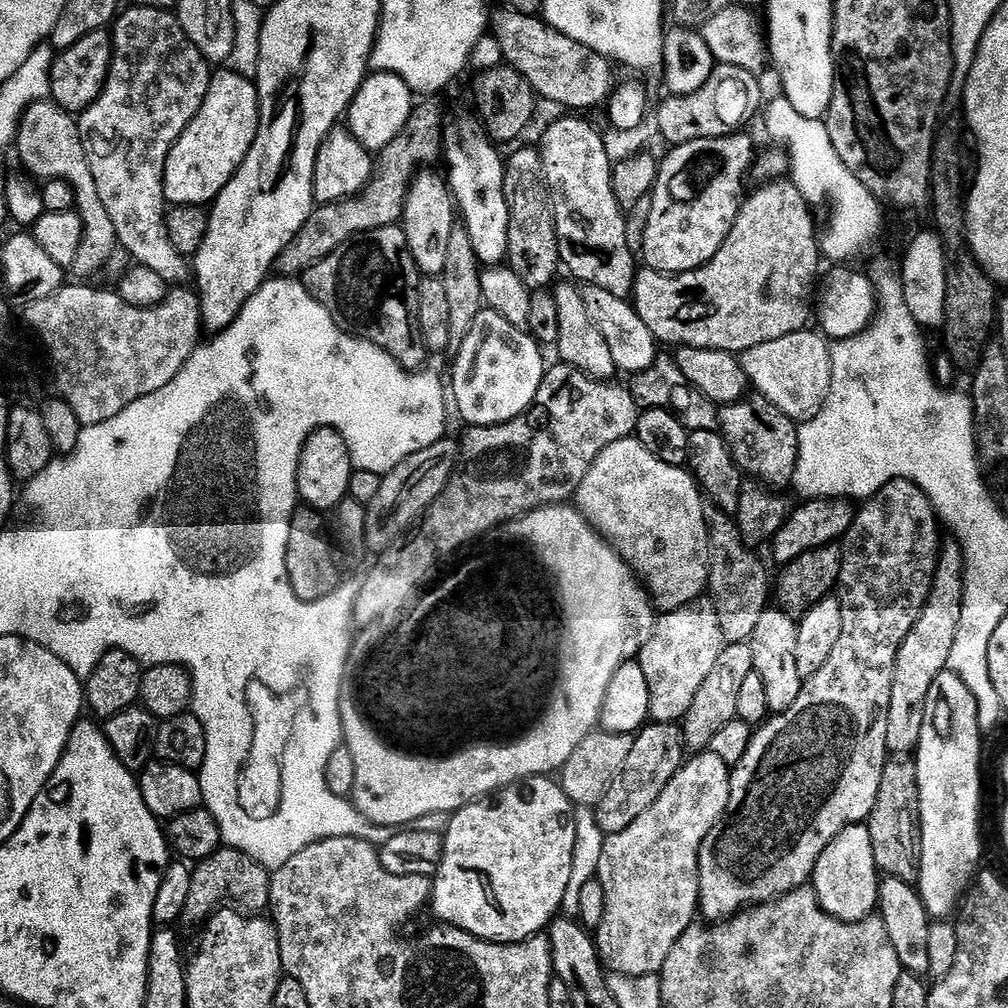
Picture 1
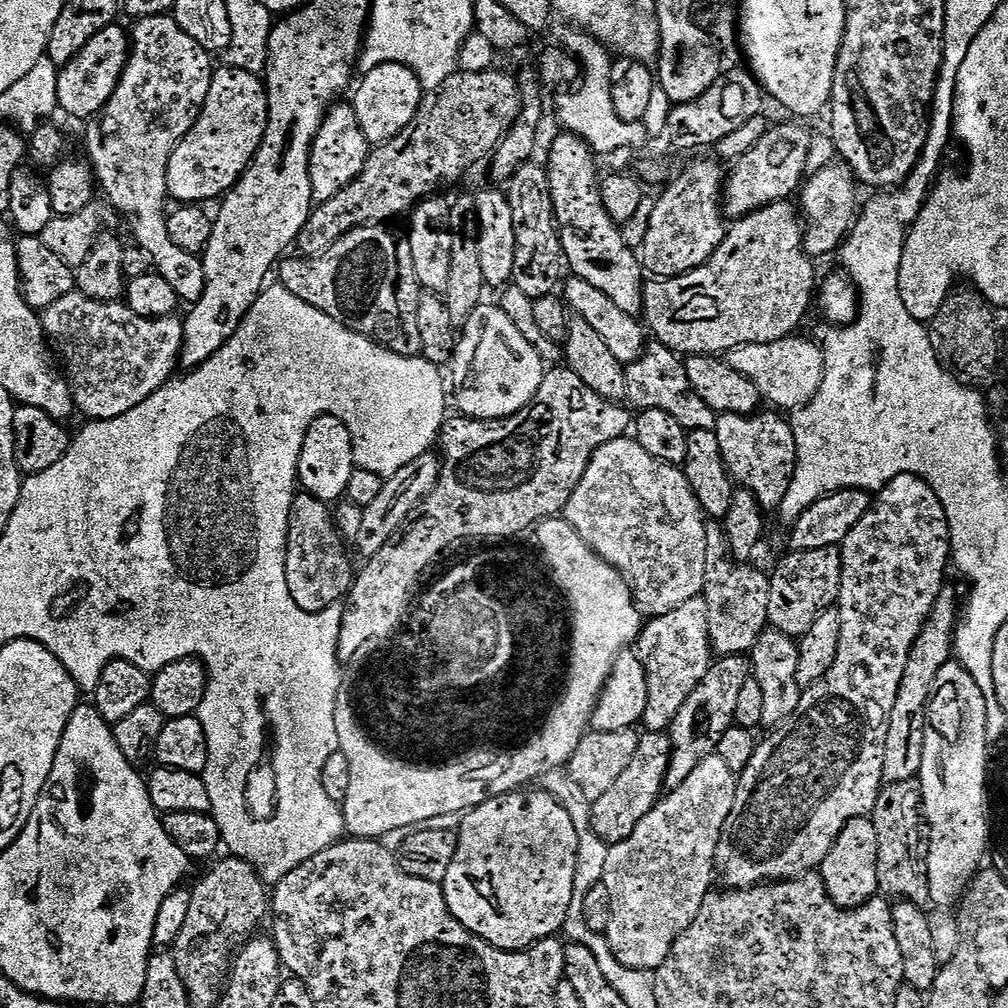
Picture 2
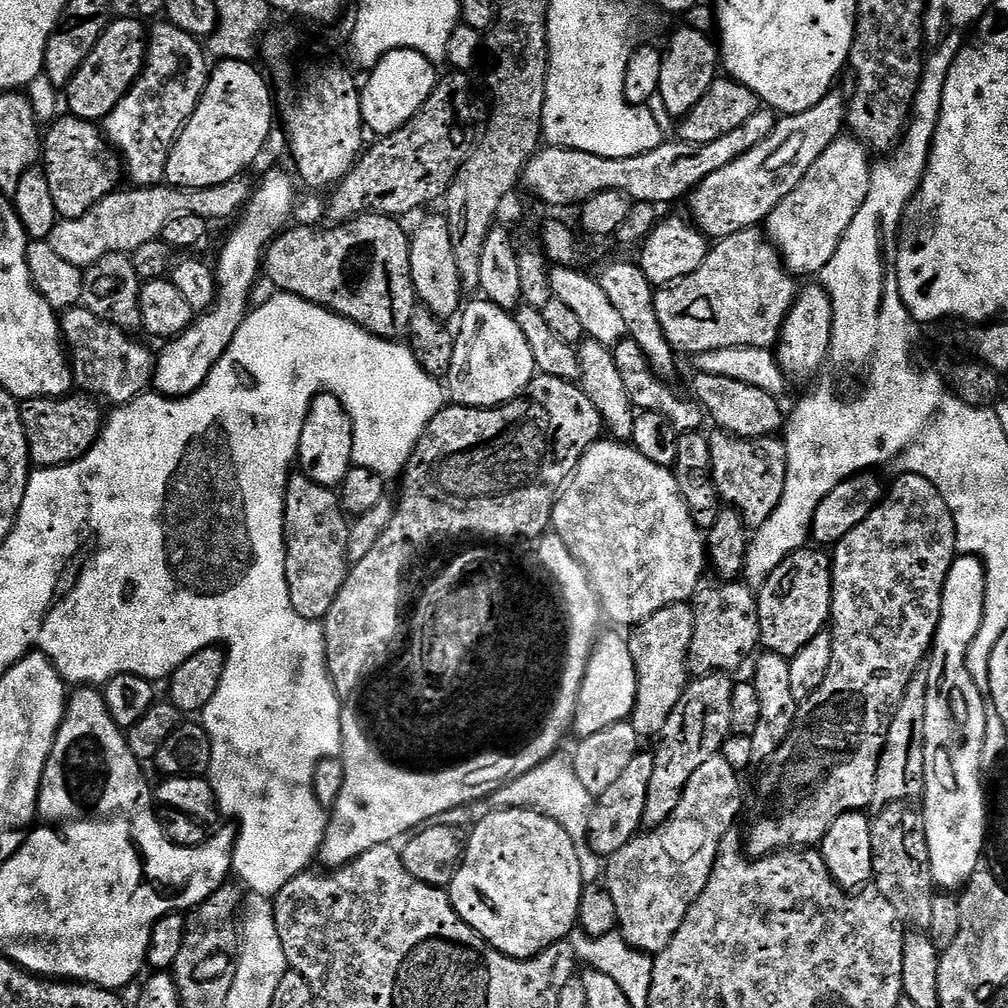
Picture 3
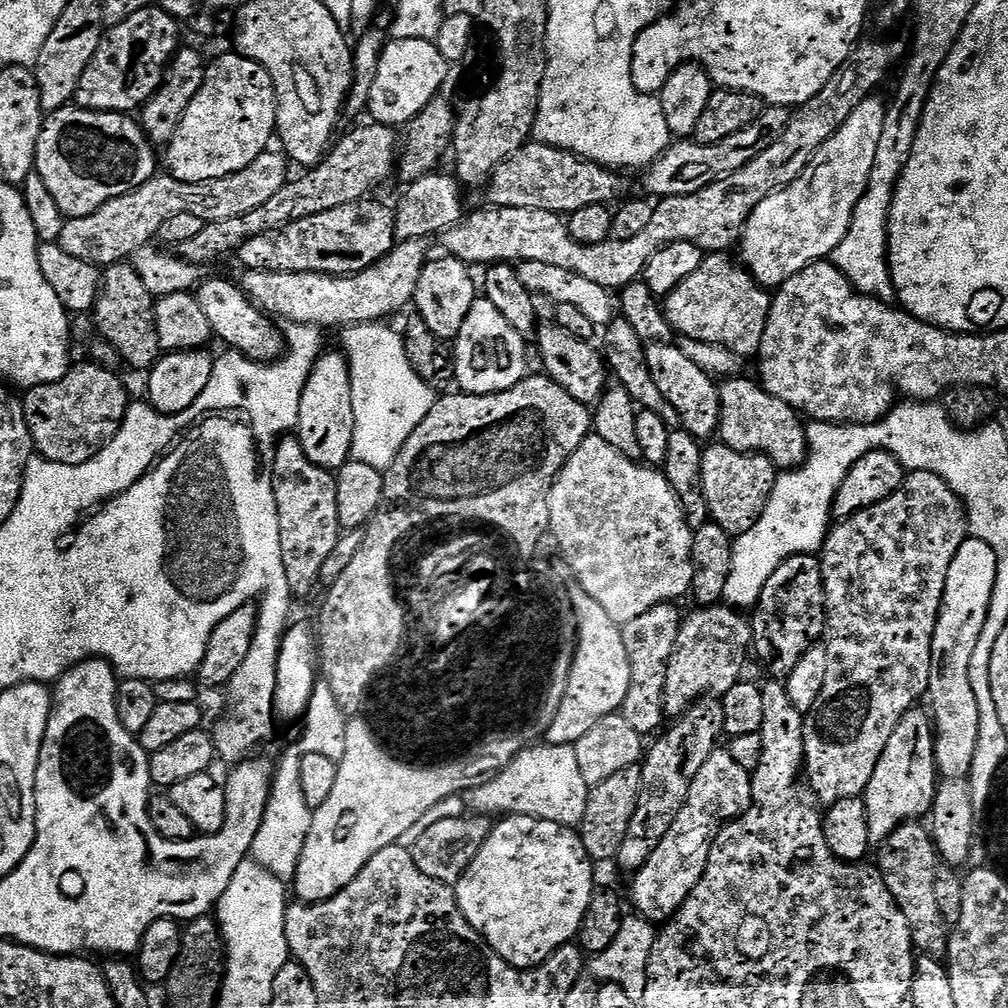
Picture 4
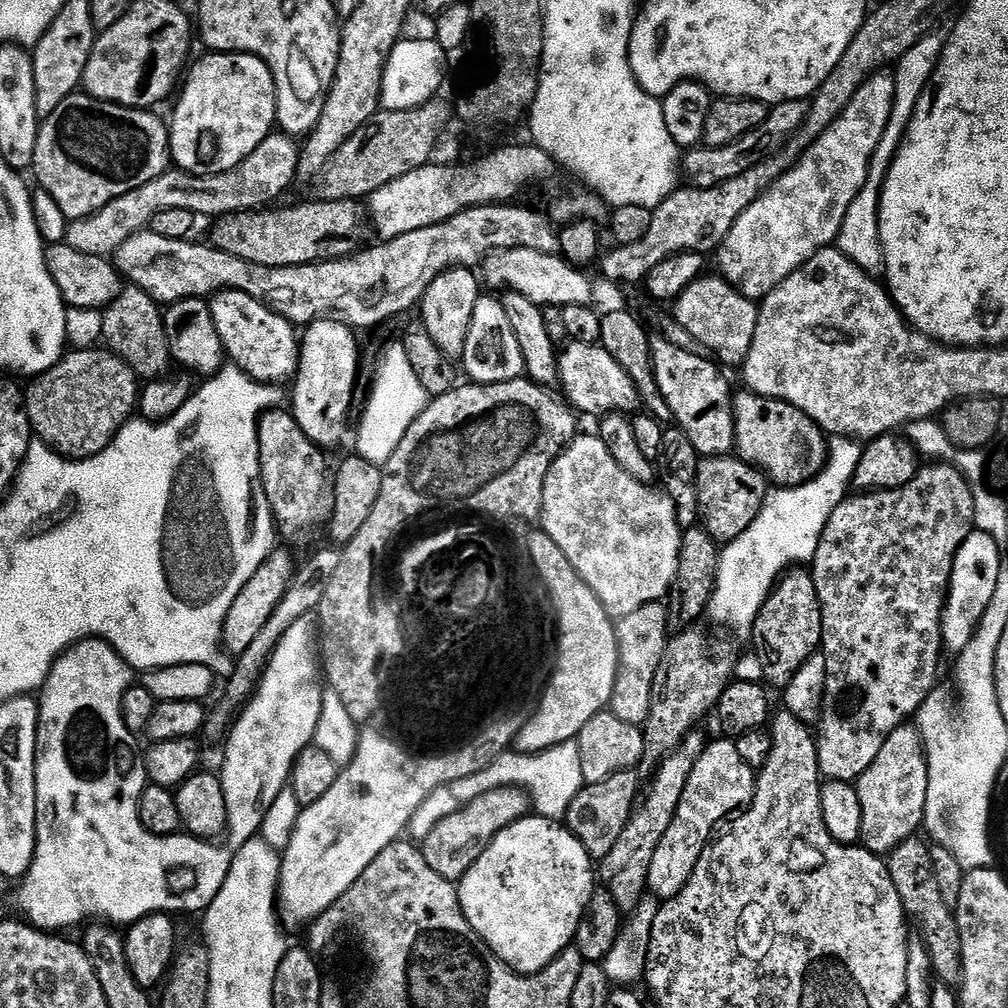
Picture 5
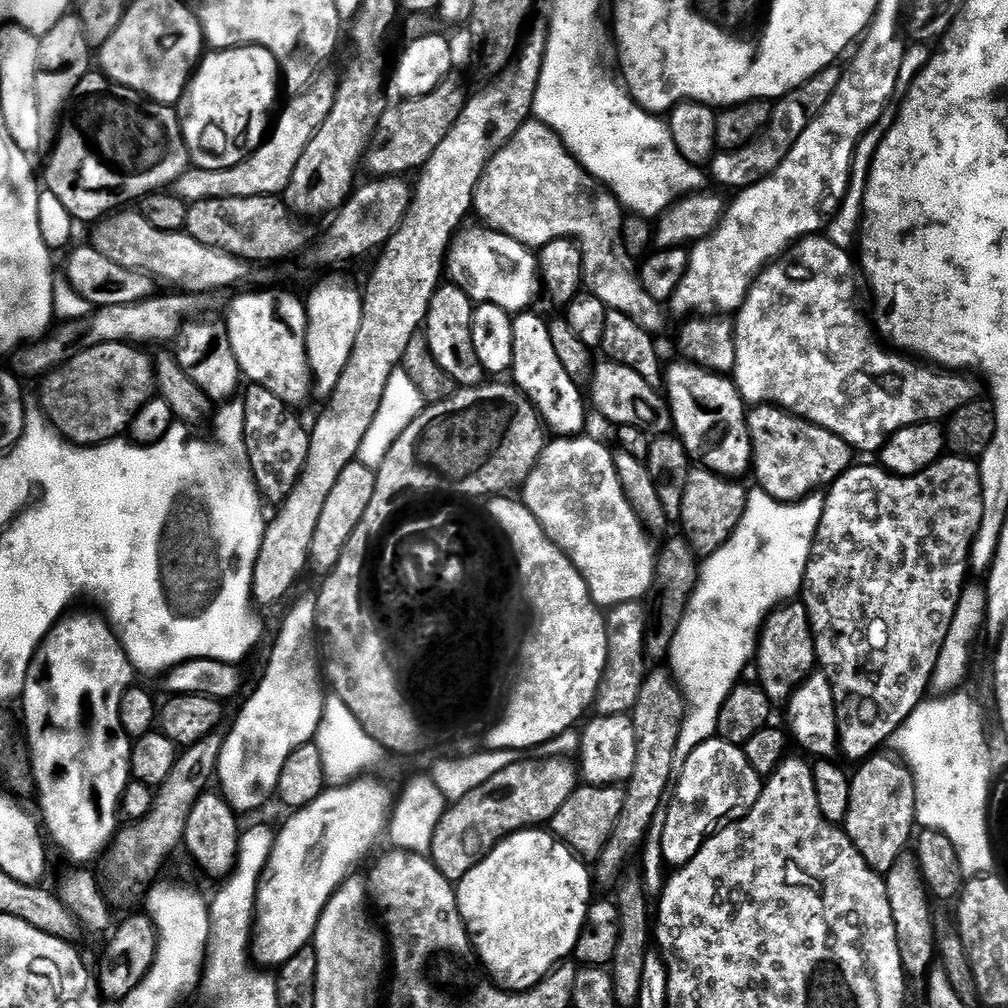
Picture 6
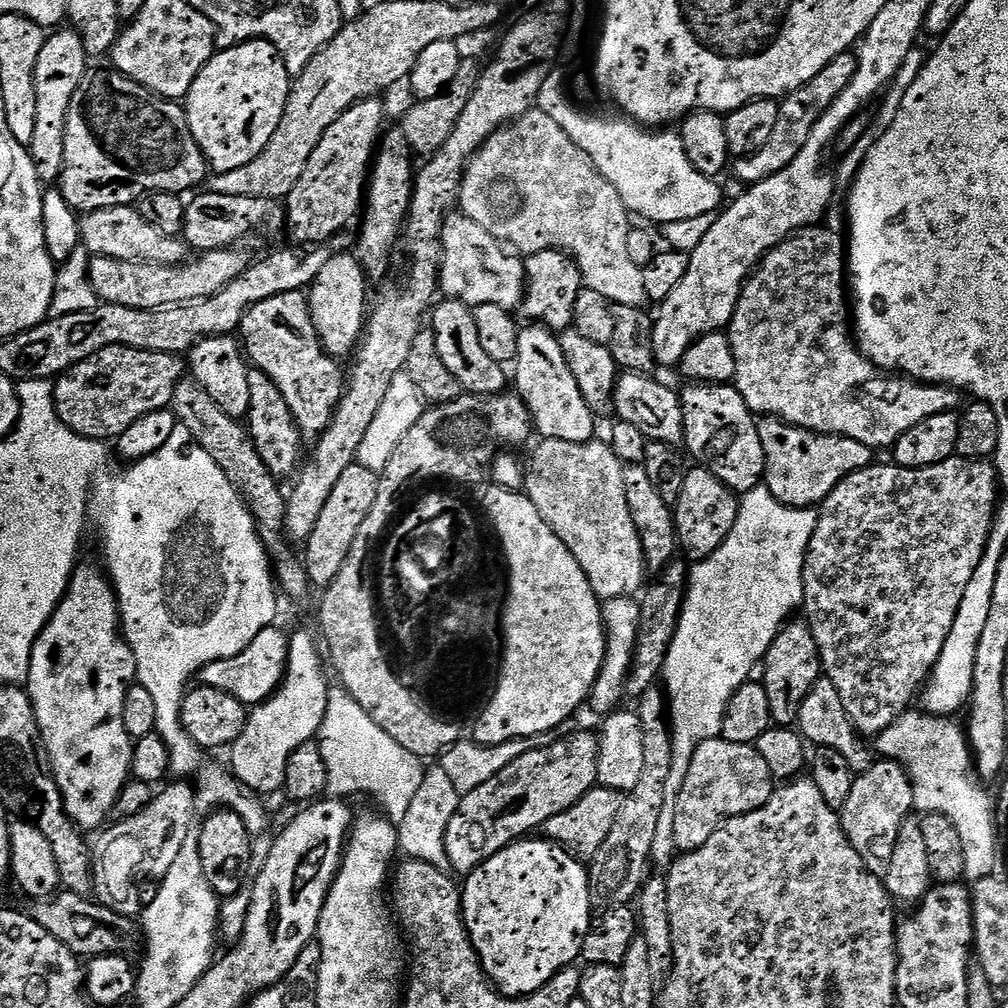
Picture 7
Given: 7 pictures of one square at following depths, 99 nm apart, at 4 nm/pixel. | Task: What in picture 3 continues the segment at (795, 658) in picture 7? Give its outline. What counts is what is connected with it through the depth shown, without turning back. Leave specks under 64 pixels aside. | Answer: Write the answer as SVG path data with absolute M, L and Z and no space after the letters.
M805 546L791 552L772 571L770 578L759 585L756 601L760 644L780 656L796 656L810 638L825 631L832 615L831 555L816 546Z

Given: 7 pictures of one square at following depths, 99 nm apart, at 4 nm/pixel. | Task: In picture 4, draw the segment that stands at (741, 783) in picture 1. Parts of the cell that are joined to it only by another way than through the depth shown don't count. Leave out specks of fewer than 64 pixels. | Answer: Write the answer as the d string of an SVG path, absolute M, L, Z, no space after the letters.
M916 470L905 479L898 491L890 494L890 498L878 502L873 508L855 512L850 518L833 523L828 535L824 537L824 547L820 549L818 559L826 613L826 627L822 637L822 645L826 650L826 678L811 710L811 715L816 716L816 720L808 718L804 722L804 767L802 769L806 780L808 776L809 786L816 791L817 801L824 800L823 803L829 805L838 800L857 798L863 794L870 782L870 774L874 774L874 766L878 766L878 758L882 758L882 750L886 750L886 742L890 742L890 734L894 734L894 726L898 726L900 719L912 708L917 707L927 693L934 630L946 590L946 574L950 574L950 562L954 562L954 554L958 554L958 546L962 546L962 542L969 539L969 536L964 501L958 498L958 494L954 494L954 490L950 490L950 486L946 486L942 478L938 478L938 474Z

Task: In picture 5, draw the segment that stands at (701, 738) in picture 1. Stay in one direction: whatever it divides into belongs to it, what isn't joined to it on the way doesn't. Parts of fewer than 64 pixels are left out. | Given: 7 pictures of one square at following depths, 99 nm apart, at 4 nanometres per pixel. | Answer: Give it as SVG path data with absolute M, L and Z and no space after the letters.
M700 730L689 732L680 745L672 753L664 757L655 769L652 786L647 787L646 793L639 801L638 807L633 811L626 830L618 837L614 850L606 854L606 858L599 861L598 876L608 880L606 891L614 898L614 902L620 907L621 913L632 914L640 904L644 892L649 891L648 875L650 874L650 862L654 862L654 850L658 850L658 842L670 830L670 822L674 822L674 814L678 810L678 802L682 802L682 790L686 790L686 782L690 778L690 770L694 770L694 762L704 752L706 739Z

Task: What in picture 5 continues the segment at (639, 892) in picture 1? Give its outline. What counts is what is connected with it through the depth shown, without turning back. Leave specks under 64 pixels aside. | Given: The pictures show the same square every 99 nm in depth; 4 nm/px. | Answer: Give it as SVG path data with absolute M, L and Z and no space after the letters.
M719 739L713 744L711 741L698 762L694 762L694 770L690 770L686 790L682 790L682 802L678 802L674 822L670 822L670 830L666 830L662 842L658 842L658 850L654 850L648 886L651 895L660 896L661 901L674 899L688 885L694 874L694 866L698 866L704 849L717 831L715 828L723 820L728 822L747 812L752 805L757 773L750 766L746 766L746 762L742 762L742 757L731 739Z

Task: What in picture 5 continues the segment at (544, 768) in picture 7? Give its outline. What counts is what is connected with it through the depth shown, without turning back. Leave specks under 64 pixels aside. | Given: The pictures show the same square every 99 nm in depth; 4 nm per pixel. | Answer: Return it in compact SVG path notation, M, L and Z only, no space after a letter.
M520 786L490 790L490 794L474 798L474 802L463 805L459 811L442 818L422 841L422 851L426 862L430 862L430 870L434 870L434 874L442 874L442 878L459 882L468 873L470 866L474 866L474 862L482 858L482 854L499 832L529 815L530 796L524 792L527 791Z

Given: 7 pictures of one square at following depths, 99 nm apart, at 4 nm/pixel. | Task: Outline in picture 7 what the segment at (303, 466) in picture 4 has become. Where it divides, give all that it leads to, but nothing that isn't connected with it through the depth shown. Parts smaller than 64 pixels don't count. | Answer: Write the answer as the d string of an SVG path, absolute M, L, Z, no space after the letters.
M249 367L248 378L250 380L250 410L246 417L246 431L252 437L262 462L266 462L266 470L270 470L272 476L295 477L302 464L302 456L300 460L302 433L296 427L290 408L286 406L286 398L282 398L282 390L278 390L278 386L274 386L272 379L259 368Z

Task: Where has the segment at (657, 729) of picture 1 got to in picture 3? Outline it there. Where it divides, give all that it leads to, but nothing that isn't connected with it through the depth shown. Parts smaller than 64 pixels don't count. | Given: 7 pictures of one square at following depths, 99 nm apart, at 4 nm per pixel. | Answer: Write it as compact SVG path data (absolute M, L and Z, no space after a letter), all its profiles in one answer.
M647 750L637 752L634 762L630 762L630 766L622 770L622 775L604 793L595 797L592 812L588 816L588 844L595 855L601 858L612 856L641 831L646 808L646 790L650 788L653 768L653 753Z

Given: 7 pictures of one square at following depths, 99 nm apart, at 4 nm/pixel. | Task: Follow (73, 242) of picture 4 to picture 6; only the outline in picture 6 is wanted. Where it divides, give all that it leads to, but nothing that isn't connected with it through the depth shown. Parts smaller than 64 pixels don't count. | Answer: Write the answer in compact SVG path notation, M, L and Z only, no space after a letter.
M321 79L304 93L295 95L292 102L285 106L284 113L277 115L274 127L264 143L246 157L243 162L226 170L202 170L195 166L189 167L176 179L175 195L188 201L189 205L203 200L216 198L254 198L255 196L279 197L288 188L290 178L298 166L302 154L306 154L306 146L318 134L322 122L330 114L336 97L336 84L333 81Z

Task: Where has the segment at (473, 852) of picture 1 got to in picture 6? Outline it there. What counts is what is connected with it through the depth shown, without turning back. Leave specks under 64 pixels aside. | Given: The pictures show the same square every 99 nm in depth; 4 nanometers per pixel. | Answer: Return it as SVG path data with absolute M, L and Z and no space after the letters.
M525 828L501 840L485 860L478 862L478 866L455 885L456 901L476 946L479 963L493 972L495 983L510 992L524 992L542 983L553 968L575 953L588 905L594 899L594 876L589 865L587 868L584 864L587 863L551 831Z

